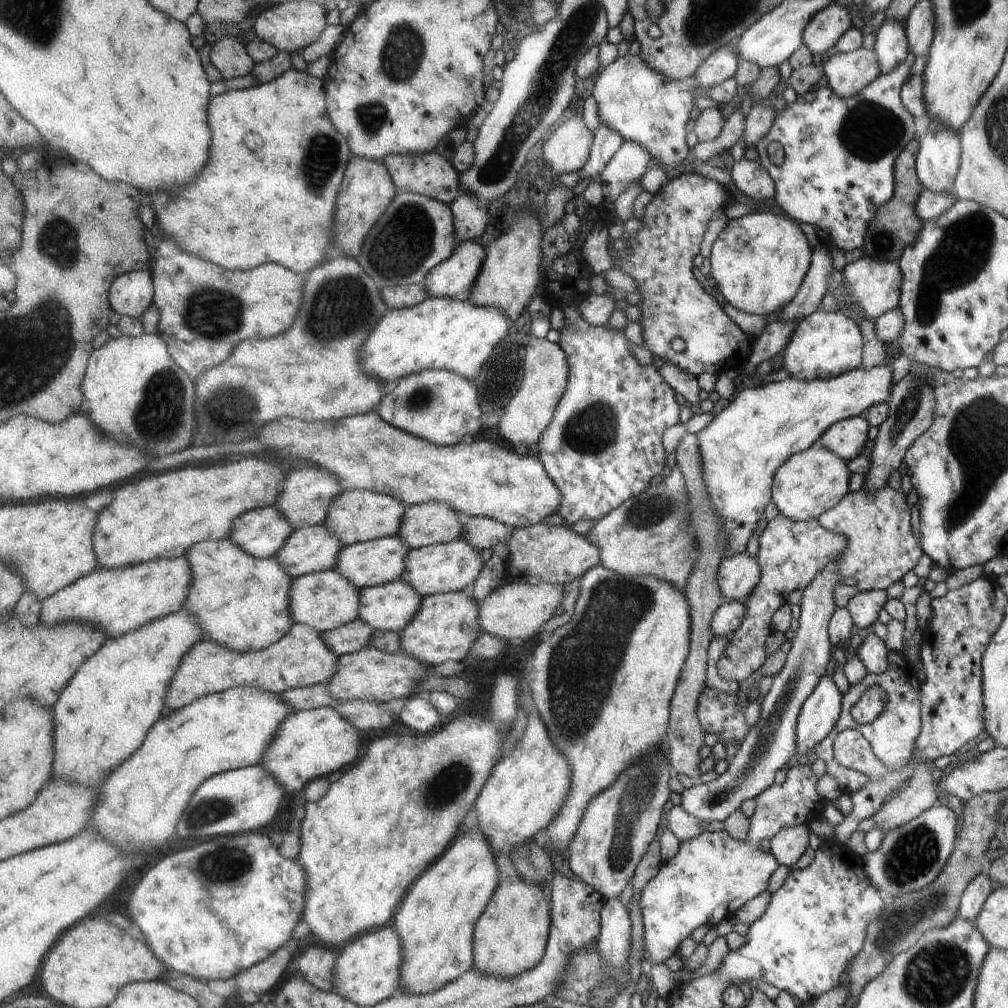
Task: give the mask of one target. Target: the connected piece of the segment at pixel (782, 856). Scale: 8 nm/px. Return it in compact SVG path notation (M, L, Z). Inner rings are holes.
M806 824L784 827L770 839L769 851L778 865L791 869L791 865L805 852L810 831Z

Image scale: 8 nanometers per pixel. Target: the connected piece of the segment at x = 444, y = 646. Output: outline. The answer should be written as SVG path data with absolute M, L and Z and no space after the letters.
M470 589L425 597L416 618L401 632L403 653L433 667L444 663L462 663L483 634L480 628L481 610L479 600L473 597Z

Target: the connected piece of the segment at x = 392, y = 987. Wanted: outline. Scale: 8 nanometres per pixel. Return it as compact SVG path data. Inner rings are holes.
M392 925L384 926L377 932L366 933L347 944L336 965L336 992L342 998L351 999L360 1006L374 1006L391 999L401 990L404 948L402 939Z

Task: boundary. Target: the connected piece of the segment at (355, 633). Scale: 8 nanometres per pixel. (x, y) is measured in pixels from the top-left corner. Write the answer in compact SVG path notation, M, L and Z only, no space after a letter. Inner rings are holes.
M359 619L346 626L326 631L324 640L337 655L347 655L369 647L375 630Z

